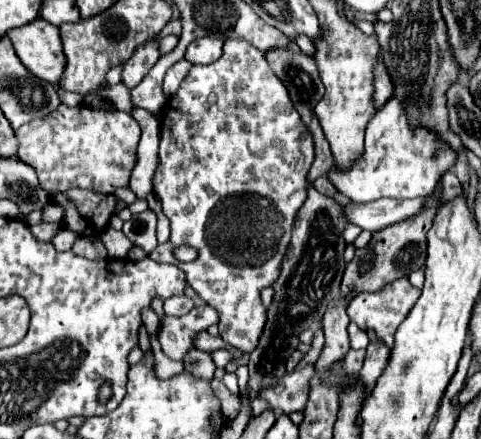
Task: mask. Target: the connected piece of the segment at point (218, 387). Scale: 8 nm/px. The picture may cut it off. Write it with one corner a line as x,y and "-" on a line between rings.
213,380
211,382
211,388
215,392
215,396
221,400
221,412
223,412
223,418
225,420
233,420
237,414
239,414
239,408
241,408
241,402
239,402
239,396
231,394
223,382
217,382

